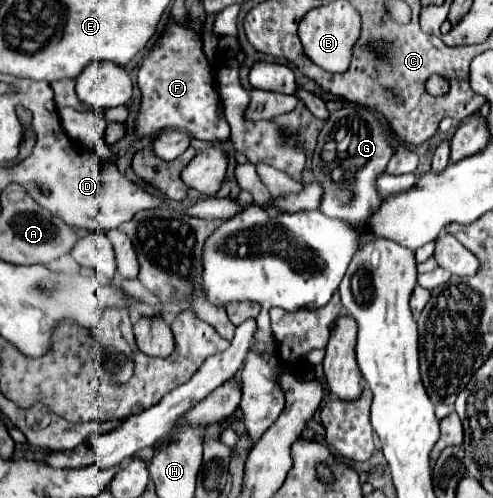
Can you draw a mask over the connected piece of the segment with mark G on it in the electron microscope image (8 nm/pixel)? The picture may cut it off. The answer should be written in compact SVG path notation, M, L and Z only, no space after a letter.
M339 108L331 114L331 118L325 122L319 140L317 140L317 148L313 154L313 176L315 180L323 186L323 198L319 204L319 210L327 216L333 218L343 218L345 222L351 222L353 226L361 226L363 222L367 222L369 214L373 214L383 198L377 192L377 178L385 172L387 162L391 160L391 156L395 154L395 132L391 130L391 126L383 124L373 110L369 108Z

